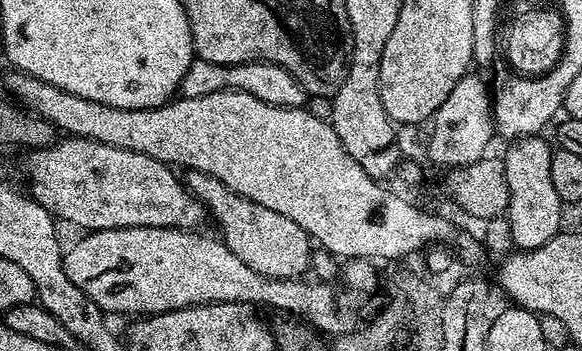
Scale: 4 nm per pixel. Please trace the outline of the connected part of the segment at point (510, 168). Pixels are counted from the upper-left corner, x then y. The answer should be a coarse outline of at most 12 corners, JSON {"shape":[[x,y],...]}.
{"shape":[[522,136],[503,155],[518,249],[562,231],[553,148]]}

